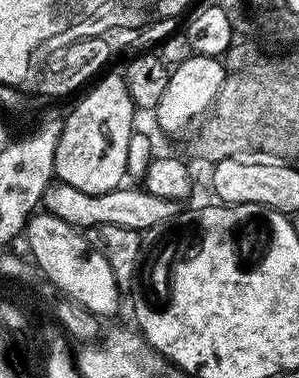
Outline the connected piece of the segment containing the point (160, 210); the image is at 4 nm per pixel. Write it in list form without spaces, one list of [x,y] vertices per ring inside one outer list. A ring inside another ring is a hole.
[[[52,181],[43,194],[42,210],[53,217],[61,217],[69,225],[80,229],[96,227],[97,225],[125,225],[125,229],[137,232],[148,231],[151,227],[158,227],[178,215],[181,207],[174,199],[153,197],[146,189],[134,191],[128,185],[114,187],[100,195],[81,193],[81,189],[73,189],[73,185]]]

